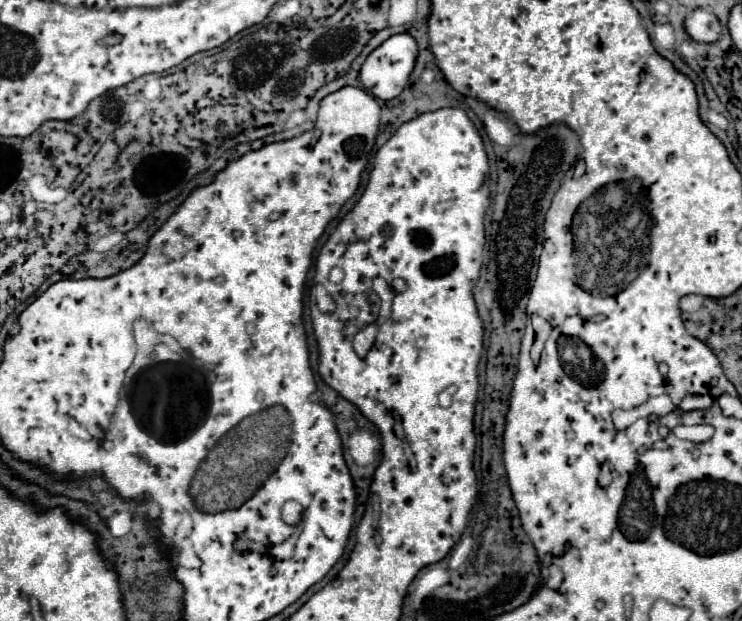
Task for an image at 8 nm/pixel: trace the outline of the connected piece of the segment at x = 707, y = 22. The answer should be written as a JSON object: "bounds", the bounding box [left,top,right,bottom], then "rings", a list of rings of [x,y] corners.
{"bounds":[684,9,722,43],"rings":[[[696,9],[688,15],[686,23],[684,23],[688,35],[694,41],[704,41],[704,43],[714,43],[720,39],[722,33],[722,25],[718,21],[718,17],[706,9]]]}

